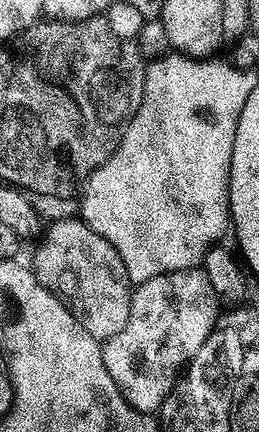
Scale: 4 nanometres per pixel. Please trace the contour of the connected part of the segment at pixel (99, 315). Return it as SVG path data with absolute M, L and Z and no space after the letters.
M80 218L55 220L48 227L40 233L33 252L31 267L35 278L65 303L75 322L79 322L91 338L102 342L115 338L115 334L127 326L133 297L123 258L115 254L115 246L111 246L107 238L95 234Z

